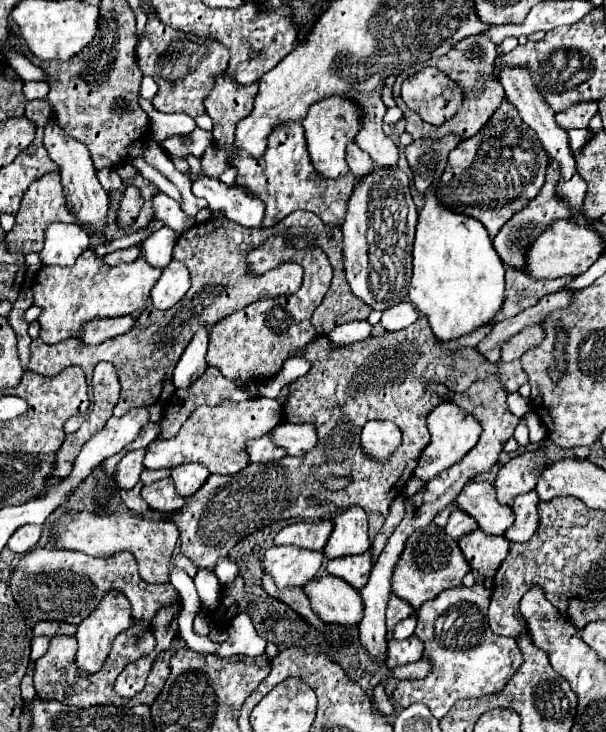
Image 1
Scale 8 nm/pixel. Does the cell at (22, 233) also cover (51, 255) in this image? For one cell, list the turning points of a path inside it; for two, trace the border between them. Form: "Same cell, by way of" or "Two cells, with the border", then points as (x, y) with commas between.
Two cells, with the border (40, 253), (44, 246), (47, 228), (51, 224), (57, 222), (75, 223), (83, 227), (83, 230), (86, 230), (86, 232), (89, 232)

